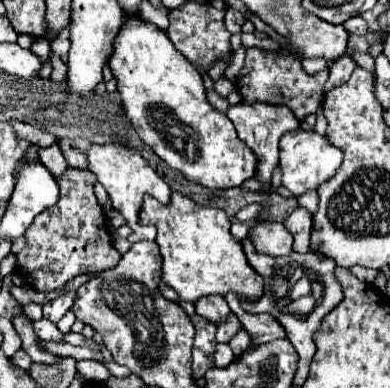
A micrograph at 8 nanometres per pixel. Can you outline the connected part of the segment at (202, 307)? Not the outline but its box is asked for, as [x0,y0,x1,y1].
[195,295,231,325]

